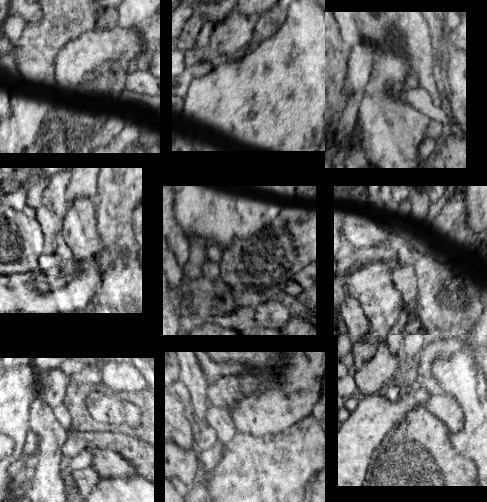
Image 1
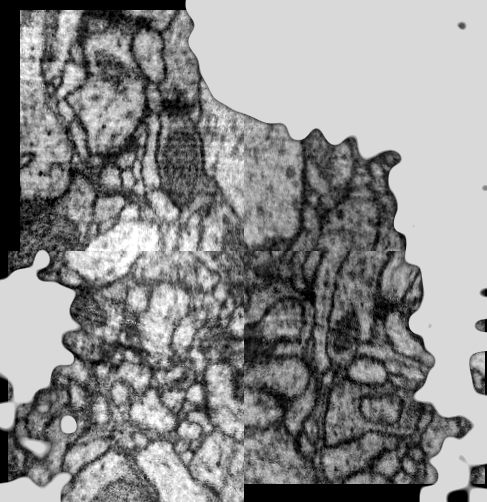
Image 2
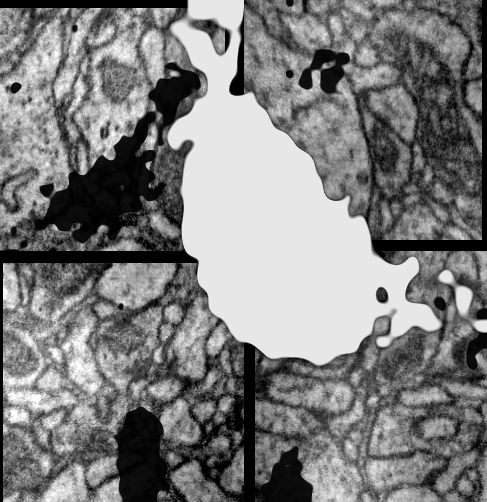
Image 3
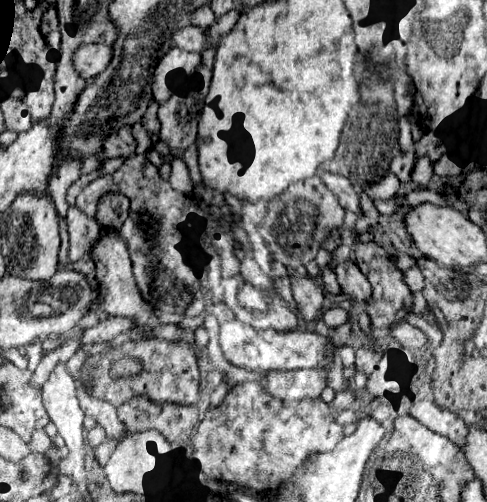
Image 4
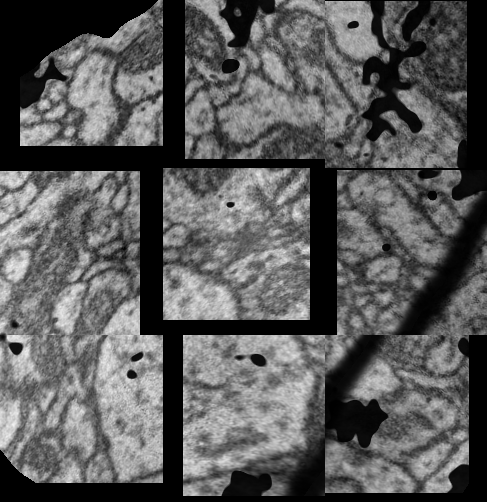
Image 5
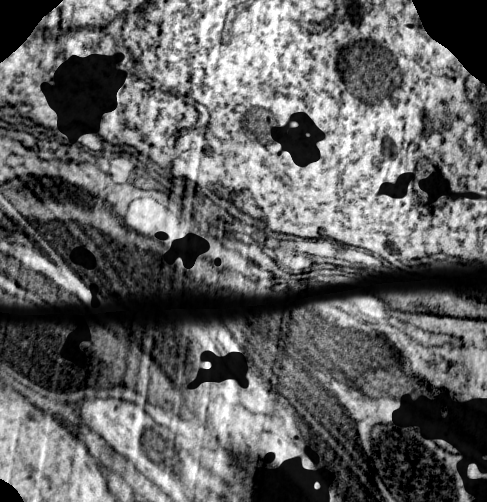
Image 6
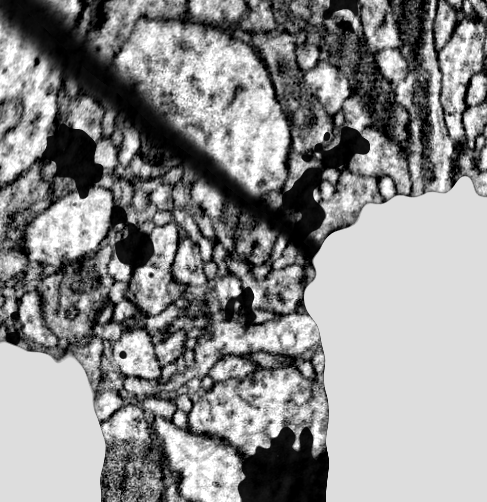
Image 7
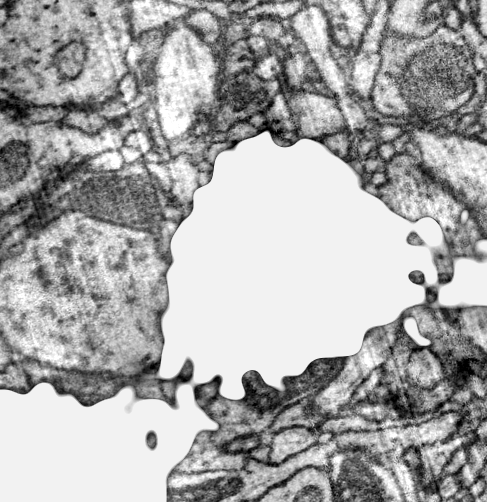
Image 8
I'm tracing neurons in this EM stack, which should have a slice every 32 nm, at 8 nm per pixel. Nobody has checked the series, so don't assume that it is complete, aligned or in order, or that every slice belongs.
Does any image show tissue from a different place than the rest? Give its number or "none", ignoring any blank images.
6

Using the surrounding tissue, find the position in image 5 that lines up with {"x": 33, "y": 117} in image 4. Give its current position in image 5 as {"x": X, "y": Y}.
{"x": 26, "y": 184}

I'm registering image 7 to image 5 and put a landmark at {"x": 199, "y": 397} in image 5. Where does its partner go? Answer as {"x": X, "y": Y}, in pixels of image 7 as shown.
{"x": 177, "y": 117}

